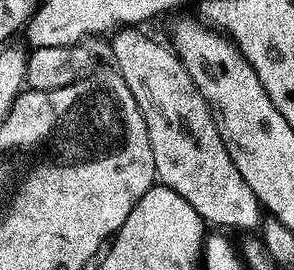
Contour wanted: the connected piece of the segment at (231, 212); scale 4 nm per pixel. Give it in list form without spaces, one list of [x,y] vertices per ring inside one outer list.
[[[139,29],[120,30],[110,40],[111,51],[119,62],[119,71],[123,74],[120,75],[122,82],[127,83],[133,97],[137,97],[137,105],[145,117],[145,125],[149,129],[149,141],[153,145],[158,182],[164,187],[173,189],[173,193],[185,197],[185,201],[189,201],[189,205],[197,209],[203,222],[212,228],[226,229],[228,232],[258,232],[263,226],[264,209],[259,203],[257,193],[253,193],[253,189],[245,185],[245,177],[237,173],[237,165],[233,165],[233,157],[229,157],[225,141],[221,141],[221,133],[217,129],[205,97],[201,97],[193,77],[189,77],[187,67],[179,60],[174,50],[170,46],[162,47],[161,44],[154,43],[149,36],[142,35],[141,32]]]

